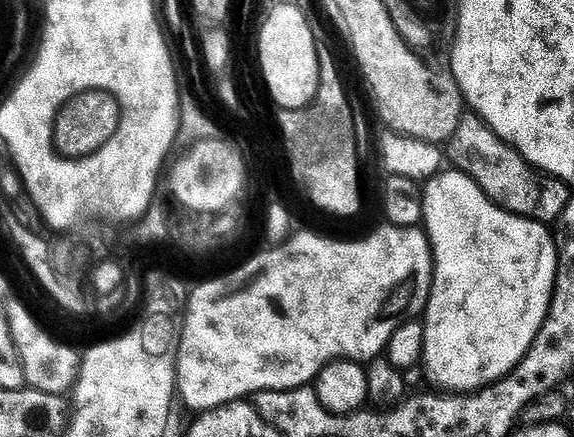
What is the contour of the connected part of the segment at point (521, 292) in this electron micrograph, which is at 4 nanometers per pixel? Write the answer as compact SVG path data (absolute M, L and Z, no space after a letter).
M445 170L432 177L424 185L423 203L423 228L433 250L433 289L423 309L423 368L429 371L438 389L453 394L473 394L504 379L535 342L536 335L548 318L553 298L557 248L546 225L516 216L493 204L475 181L462 172Z

